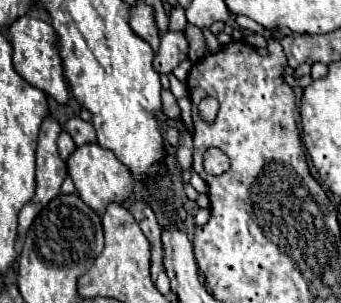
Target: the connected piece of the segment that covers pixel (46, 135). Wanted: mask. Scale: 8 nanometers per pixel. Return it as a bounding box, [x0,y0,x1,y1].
[18,117,66,237]

